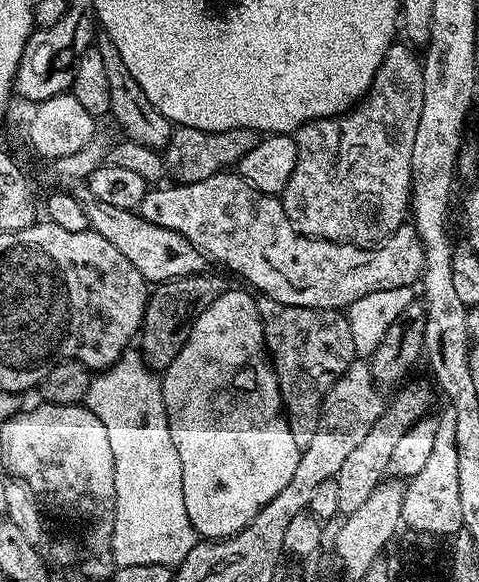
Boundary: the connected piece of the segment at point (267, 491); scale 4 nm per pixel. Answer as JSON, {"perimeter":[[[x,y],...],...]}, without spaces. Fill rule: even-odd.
{"perimeter":[[[225,291],[207,310],[203,310],[193,321],[193,329],[189,332],[187,342],[179,354],[175,354],[175,362],[166,368],[161,380],[161,393],[163,402],[167,410],[167,422],[171,430],[171,442],[175,442],[175,450],[179,454],[179,466],[183,466],[183,503],[187,506],[187,518],[191,518],[191,526],[196,530],[198,537],[206,541],[224,540],[233,536],[237,532],[243,531],[259,514],[267,502],[291,482],[291,474],[295,474],[295,466],[299,462],[302,449],[297,446],[297,436],[290,430],[289,422],[285,419],[284,411],[281,407],[281,391],[277,385],[277,375],[273,373],[272,363],[267,359],[267,349],[265,347],[265,335],[261,325],[261,315],[257,312],[257,300],[249,297],[245,292]]]}

